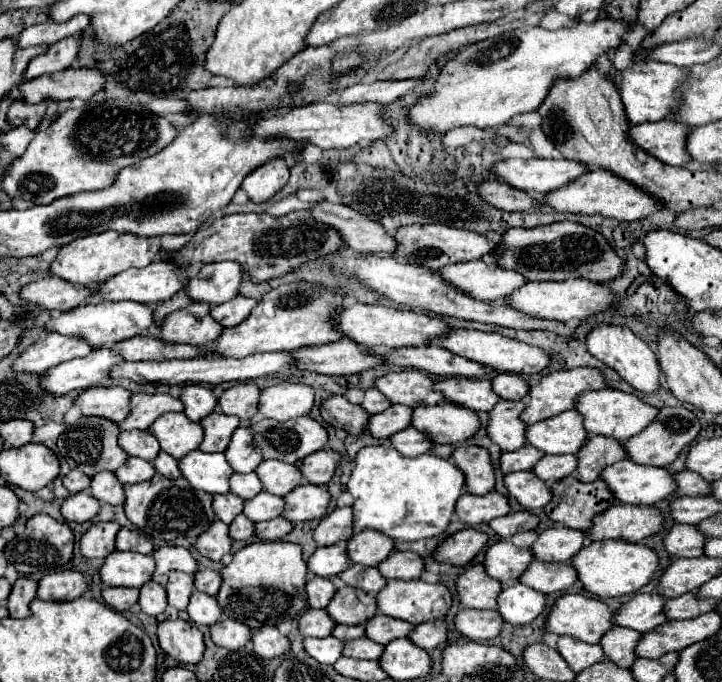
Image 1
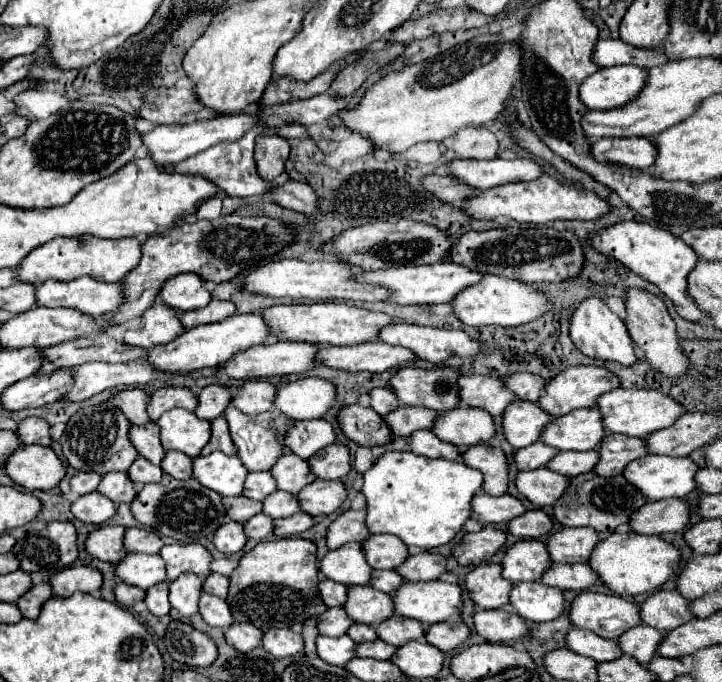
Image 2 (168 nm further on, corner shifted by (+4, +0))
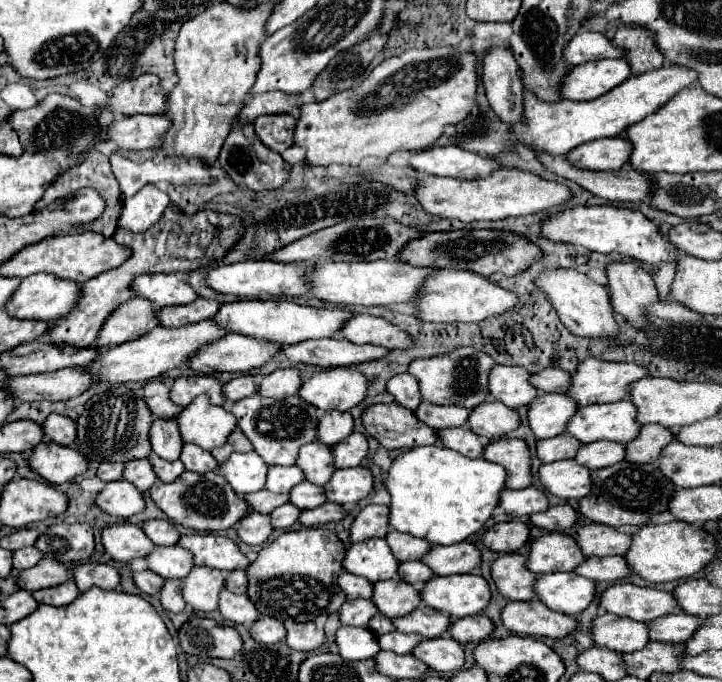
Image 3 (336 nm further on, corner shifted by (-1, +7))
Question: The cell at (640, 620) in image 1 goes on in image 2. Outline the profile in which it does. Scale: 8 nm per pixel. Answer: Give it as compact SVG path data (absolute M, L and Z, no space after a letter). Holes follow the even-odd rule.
M656 591L640 605L640 619L658 631L672 631L692 619L688 601L678 591Z

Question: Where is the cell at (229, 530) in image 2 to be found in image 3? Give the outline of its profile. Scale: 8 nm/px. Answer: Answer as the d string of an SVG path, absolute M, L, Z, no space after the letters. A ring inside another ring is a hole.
M253 512L253 516L247 516L241 524L237 524L237 532L245 544L263 544L273 534L271 516Z

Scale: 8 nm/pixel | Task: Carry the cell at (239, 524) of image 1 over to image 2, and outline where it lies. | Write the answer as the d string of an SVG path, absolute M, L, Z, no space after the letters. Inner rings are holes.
M258 513L254 517L250 517L246 523L244 523L244 533L248 539L256 539L256 541L262 541L266 537L272 535L272 519Z

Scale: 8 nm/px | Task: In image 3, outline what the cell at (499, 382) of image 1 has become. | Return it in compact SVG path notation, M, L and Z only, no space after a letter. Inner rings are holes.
M549 366L537 374L533 374L533 386L537 386L541 392L567 392L571 384L571 374Z

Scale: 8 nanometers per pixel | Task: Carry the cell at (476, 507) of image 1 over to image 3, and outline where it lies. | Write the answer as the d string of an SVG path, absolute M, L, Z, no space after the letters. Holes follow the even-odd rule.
M529 486L527 490L503 490L499 506L509 516L525 516L545 512L549 508L549 500L541 490Z

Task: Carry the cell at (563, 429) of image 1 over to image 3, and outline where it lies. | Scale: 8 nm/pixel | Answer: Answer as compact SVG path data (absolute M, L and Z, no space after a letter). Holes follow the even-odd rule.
M631 400L579 408L567 428L569 434L577 436L577 440L585 444L597 440L627 444L639 436L639 430L641 424L637 424L637 406Z

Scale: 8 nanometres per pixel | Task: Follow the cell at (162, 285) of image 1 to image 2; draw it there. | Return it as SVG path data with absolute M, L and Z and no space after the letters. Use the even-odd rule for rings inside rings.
M94 277L74 281L46 281L36 287L38 307L70 307L88 315L116 313L124 303L124 285L106 283Z

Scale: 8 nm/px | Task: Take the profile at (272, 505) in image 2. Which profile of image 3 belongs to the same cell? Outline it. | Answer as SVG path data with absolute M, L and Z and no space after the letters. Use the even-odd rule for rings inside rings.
M301 482L291 490L291 502L299 506L301 510L307 510L307 508L317 508L325 504L327 496L321 486L311 484L311 482Z

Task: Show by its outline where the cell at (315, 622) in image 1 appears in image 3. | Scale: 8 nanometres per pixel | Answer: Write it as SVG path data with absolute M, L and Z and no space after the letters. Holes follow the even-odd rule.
M347 600L341 608L341 622L349 626L367 626L377 612L373 600Z

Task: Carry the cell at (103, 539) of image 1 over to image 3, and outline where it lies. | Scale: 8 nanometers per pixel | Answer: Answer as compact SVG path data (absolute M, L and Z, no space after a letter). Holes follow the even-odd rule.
M115 524L103 530L103 546L117 562L129 562L133 558L147 556L155 544L145 536L137 524Z

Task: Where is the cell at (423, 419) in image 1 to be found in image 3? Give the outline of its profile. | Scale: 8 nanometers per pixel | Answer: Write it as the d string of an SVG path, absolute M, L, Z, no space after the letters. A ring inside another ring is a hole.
M499 400L495 402L485 402L485 404L479 404L471 416L469 416L469 428L473 432L477 432L483 440L497 440L513 430L519 428L519 414L501 404Z

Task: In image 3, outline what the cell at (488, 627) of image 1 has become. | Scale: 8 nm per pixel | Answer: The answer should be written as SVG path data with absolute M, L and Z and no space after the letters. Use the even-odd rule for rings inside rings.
M537 598L531 602L509 602L501 620L505 628L519 636L545 636L545 638L565 638L577 630L579 620L555 610L549 610Z

